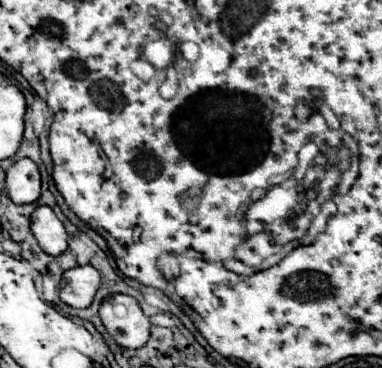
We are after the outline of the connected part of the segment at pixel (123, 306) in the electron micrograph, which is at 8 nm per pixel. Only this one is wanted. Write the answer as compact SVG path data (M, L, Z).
M130 295L106 297L100 305L100 319L112 339L126 349L138 349L150 339L150 319Z

